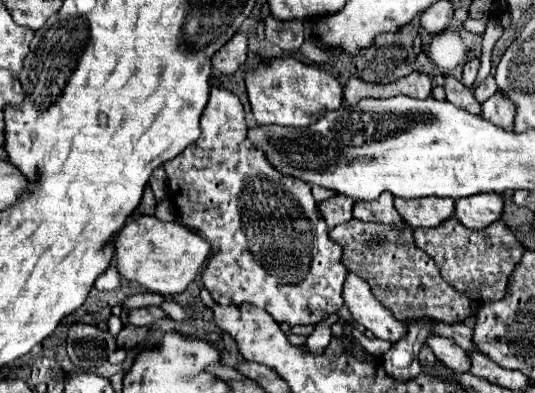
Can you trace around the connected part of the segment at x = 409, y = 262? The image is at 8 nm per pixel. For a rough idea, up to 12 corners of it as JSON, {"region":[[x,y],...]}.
{"region":[[412,226],[332,228],[348,270],[396,320],[470,322]]}

